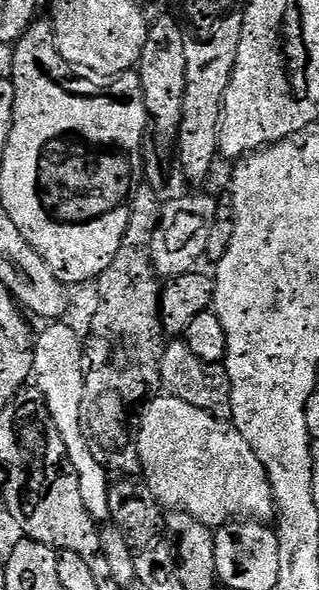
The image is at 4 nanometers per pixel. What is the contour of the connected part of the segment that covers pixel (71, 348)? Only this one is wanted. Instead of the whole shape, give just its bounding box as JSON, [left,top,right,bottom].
[33,321,110,523]

